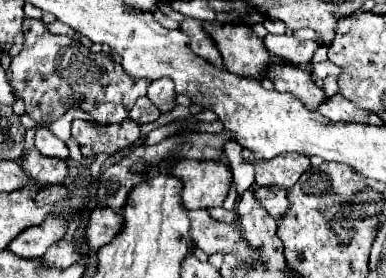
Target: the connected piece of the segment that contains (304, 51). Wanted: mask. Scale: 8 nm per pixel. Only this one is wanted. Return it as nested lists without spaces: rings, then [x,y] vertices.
[[[267,34],[263,38],[263,42],[273,56],[285,60],[291,66],[309,66],[315,50],[319,48],[317,42],[301,42],[287,34],[283,34],[283,36]]]

